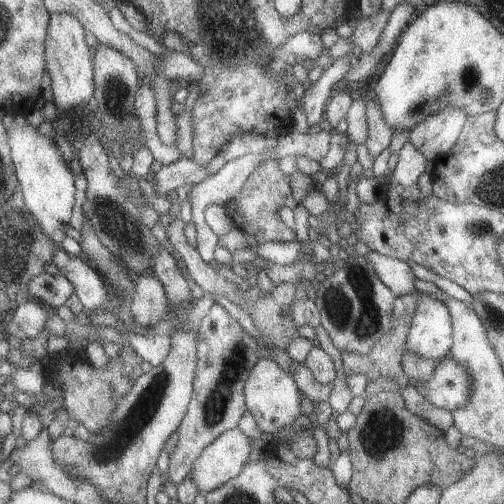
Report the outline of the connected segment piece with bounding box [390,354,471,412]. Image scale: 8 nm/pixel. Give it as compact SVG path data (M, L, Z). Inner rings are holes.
M449 354L436 360L433 374L427 380L421 380L421 384L415 380L409 380L403 372L390 379L400 389L413 386L427 404L449 412L453 412L455 408L461 408L471 394L469 370L461 362L453 360Z

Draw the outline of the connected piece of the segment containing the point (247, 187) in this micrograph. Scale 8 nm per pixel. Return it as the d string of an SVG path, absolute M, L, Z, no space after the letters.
M265 158L259 162L259 166L249 173L241 190L237 192L231 202L224 205L224 209L235 227L241 232L249 233L249 236L254 236L257 241L293 242L296 240L295 233L281 222L277 211L281 205L285 204L285 200L290 194L289 176L279 172L277 161L277 158Z

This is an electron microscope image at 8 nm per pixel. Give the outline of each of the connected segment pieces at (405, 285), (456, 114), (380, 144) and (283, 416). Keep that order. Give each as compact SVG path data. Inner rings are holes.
M369 251L365 255L367 262L373 268L375 276L389 288L395 297L413 292L413 273L407 265L399 259L383 256L377 252Z
M444 108L415 124L408 132L409 142L431 165L455 144L466 118L459 108Z
M364 92L364 97L367 138L365 138L363 144L366 146L367 154L374 159L379 152L385 150L385 147L388 146L393 130L381 116L381 110L379 110L377 102L370 94Z
M258 358L249 370L243 384L243 398L246 410L251 414L264 438L273 433L285 432L299 416L299 389L292 377L284 372L272 359Z

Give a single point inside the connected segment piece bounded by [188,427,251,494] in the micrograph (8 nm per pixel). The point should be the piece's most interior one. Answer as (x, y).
(220, 461)

